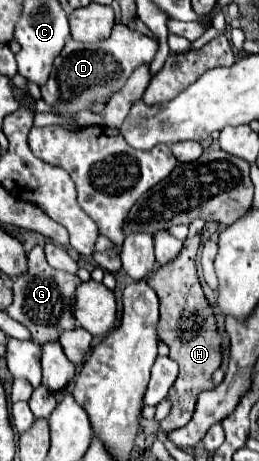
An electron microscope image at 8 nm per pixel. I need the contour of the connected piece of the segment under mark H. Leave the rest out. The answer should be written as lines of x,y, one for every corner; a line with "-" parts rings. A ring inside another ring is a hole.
199,237
187,239
183,253
175,261
161,265
159,271
147,279
147,283
157,291
161,303
161,321
159,321
159,339
169,345
169,357
179,365
179,377
173,383
167,399
173,403
171,413
161,421
161,429
171,433
187,425
193,417
197,395
213,387
211,375
221,365
221,337
215,329
215,315
203,295
203,289
195,271
195,255
199,249

